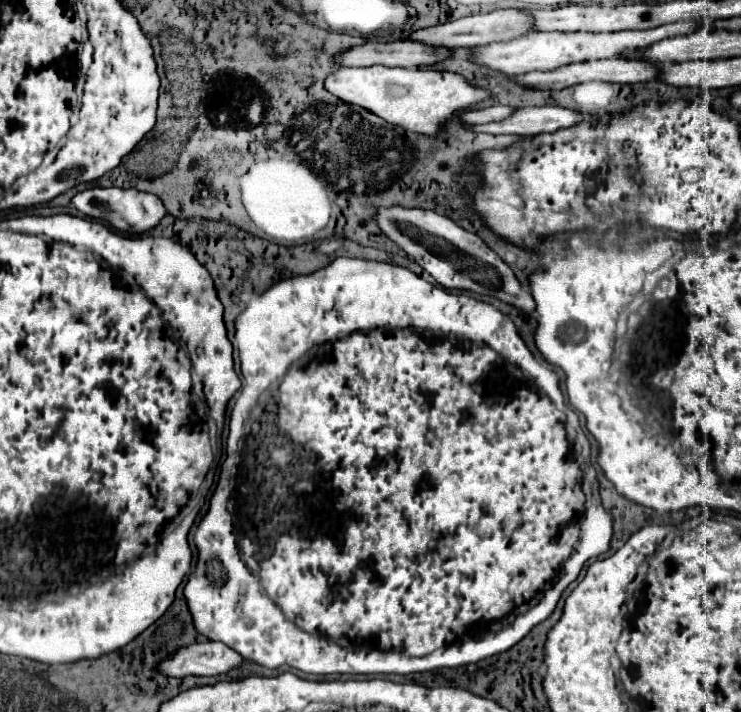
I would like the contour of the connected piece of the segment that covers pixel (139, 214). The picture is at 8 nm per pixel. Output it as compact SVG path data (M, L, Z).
M119 187L85 189L73 197L73 205L83 215L99 219L99 221L103 221L103 223L107 223L107 225L111 225L123 233L131 233L131 235L141 235L145 231L151 231L167 215L163 201L157 195L141 193L137 189L119 189Z

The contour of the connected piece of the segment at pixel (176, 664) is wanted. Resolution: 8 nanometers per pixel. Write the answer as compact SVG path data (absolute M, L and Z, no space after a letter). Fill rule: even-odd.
M193 643L157 663L157 671L167 677L219 675L241 665L241 655L223 643Z

